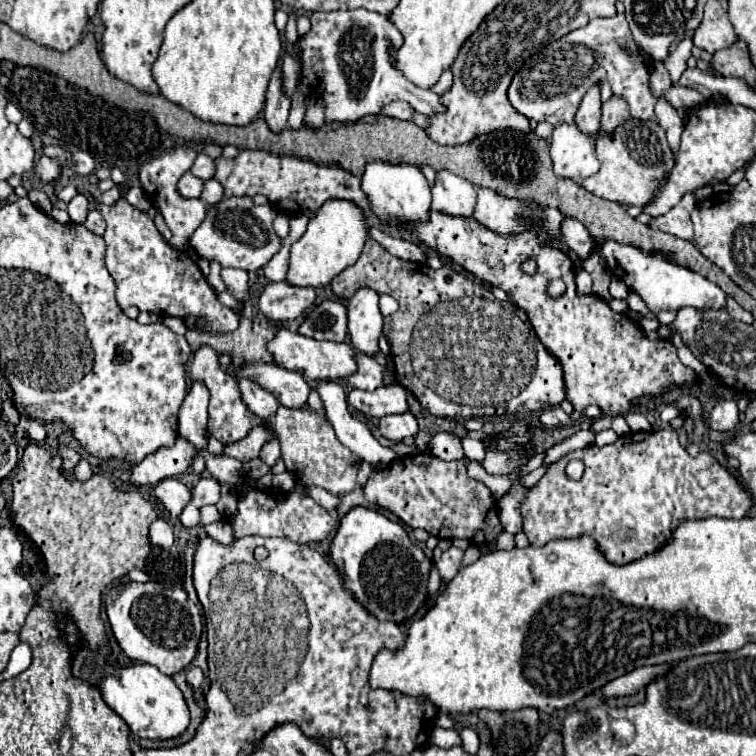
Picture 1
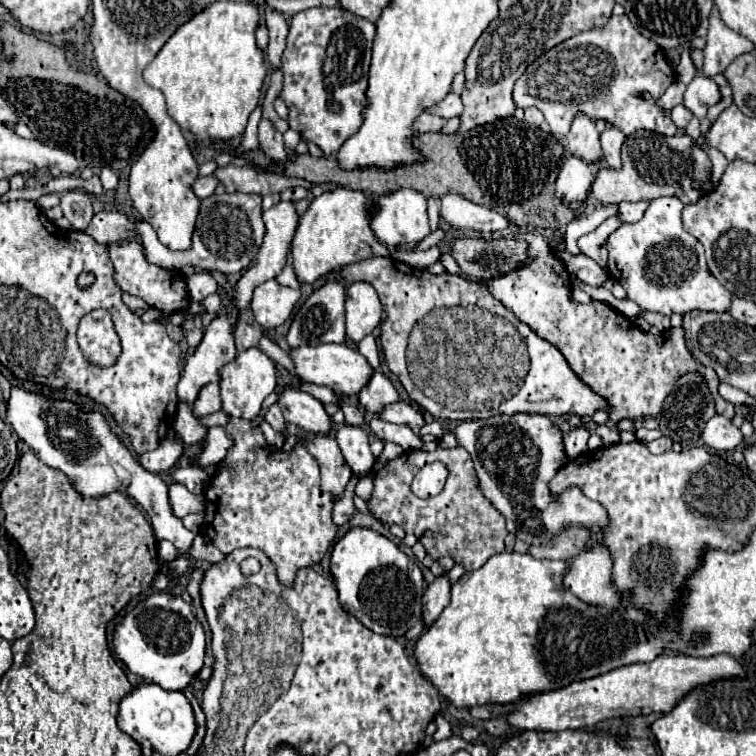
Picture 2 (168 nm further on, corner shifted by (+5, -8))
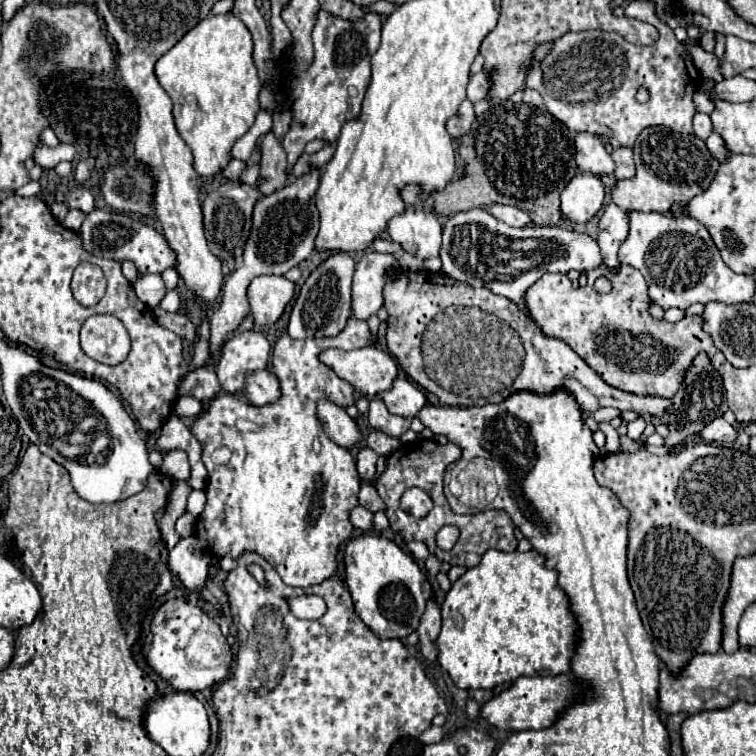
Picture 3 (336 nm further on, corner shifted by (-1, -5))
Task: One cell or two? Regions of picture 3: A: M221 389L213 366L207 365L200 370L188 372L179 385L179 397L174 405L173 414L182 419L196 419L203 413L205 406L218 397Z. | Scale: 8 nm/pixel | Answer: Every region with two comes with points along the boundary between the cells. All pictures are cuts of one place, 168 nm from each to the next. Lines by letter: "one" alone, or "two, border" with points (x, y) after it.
A: two, border (179, 397), (183, 394), (192, 395), (204, 406)

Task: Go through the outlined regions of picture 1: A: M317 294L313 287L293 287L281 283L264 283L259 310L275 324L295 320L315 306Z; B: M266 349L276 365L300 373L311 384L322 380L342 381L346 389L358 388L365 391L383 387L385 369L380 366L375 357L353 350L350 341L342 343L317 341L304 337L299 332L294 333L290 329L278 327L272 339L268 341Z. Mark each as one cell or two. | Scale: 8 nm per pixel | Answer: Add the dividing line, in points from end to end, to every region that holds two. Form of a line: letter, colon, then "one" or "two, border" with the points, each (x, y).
A: one
B: two, border (355, 350), (356, 368), (341, 380)

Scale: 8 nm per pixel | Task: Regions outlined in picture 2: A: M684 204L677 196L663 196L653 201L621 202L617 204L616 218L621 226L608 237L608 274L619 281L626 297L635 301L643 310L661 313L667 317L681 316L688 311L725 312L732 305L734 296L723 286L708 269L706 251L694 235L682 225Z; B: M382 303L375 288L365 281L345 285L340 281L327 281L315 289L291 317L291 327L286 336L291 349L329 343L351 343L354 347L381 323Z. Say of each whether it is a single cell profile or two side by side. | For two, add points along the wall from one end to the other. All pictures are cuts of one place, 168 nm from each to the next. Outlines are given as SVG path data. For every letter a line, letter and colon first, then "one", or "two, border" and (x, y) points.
A: two, border (650, 202), (640, 219), (622, 224)
B: two, border (346, 285), (344, 309), (345, 337), (347, 341)

